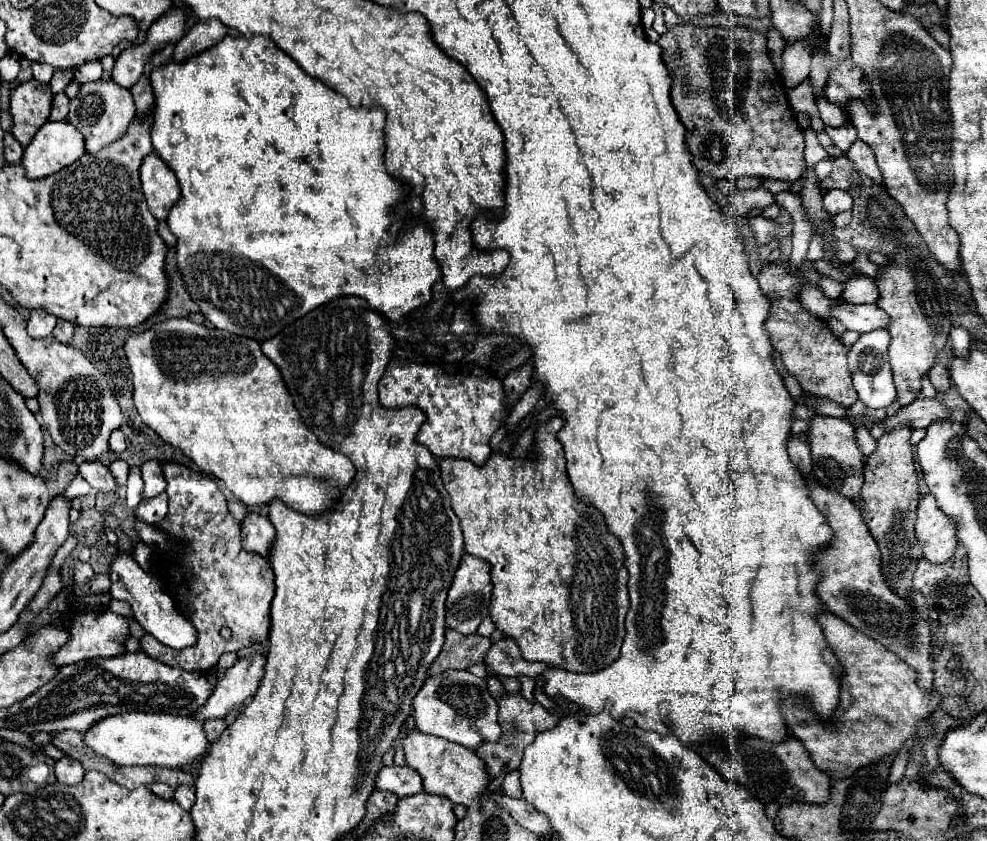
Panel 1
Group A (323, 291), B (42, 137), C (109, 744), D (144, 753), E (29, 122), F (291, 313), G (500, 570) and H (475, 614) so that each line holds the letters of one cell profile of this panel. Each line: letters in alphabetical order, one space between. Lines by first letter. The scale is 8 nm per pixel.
A F
B
C D
E
G
H

